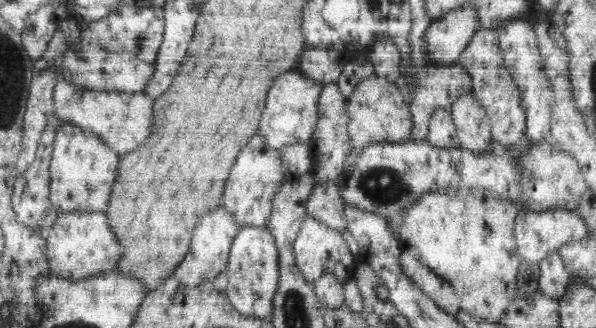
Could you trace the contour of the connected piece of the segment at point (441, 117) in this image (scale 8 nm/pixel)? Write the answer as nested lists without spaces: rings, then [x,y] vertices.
[[[436,108],[431,115],[426,139],[437,148],[459,148],[456,124],[448,109]]]

